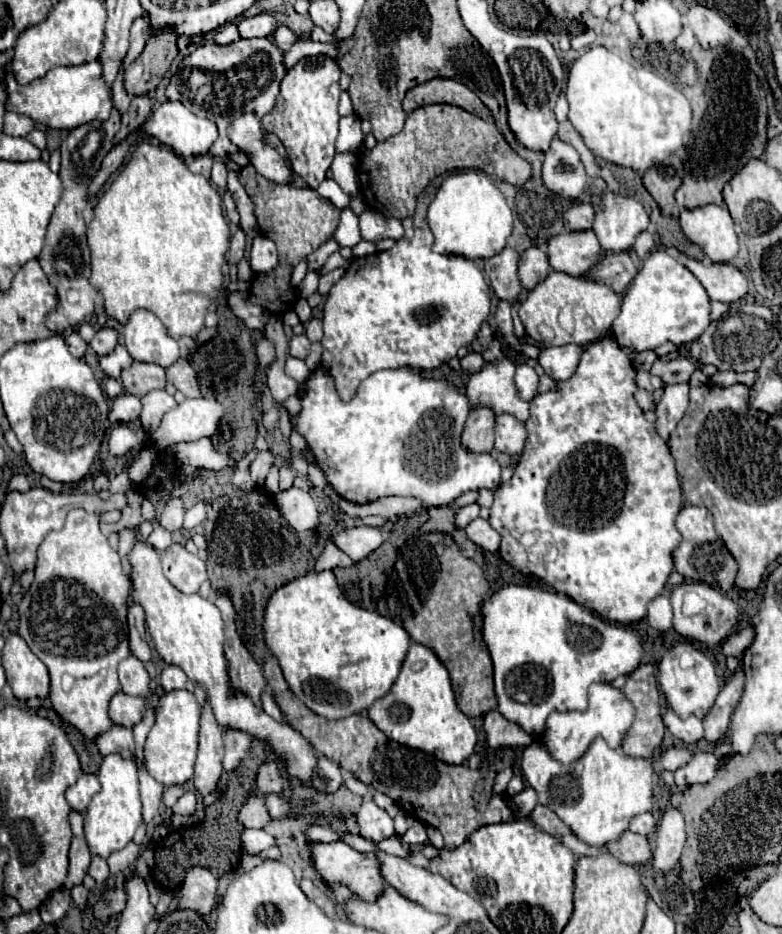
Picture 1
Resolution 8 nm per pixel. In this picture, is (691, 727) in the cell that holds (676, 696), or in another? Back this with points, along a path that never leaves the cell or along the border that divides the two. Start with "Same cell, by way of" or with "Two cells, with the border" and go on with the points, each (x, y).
Two cells, with the border (664, 703), (668, 704), (670, 710), (675, 712), (681, 719), (685, 720), (691, 715), (702, 718)

